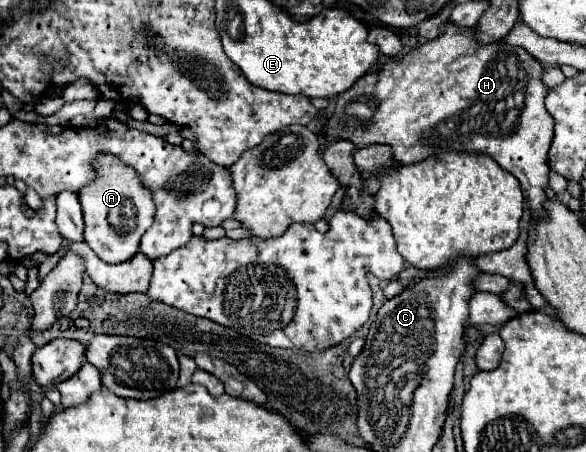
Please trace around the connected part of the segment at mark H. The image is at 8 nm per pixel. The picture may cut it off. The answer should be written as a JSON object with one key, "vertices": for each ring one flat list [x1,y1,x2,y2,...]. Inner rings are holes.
{"vertices":[[448,23,444,33,436,39,430,39,426,41,424,45,418,45,416,49,412,49,410,53,402,55,400,59,396,61,386,61,382,63,374,73,368,73,364,75,362,79,358,79,348,91,344,91,342,95,338,95,336,99,336,109,332,113,332,117,328,119,328,125,324,129,324,135,326,137,320,137,320,147,326,147,326,143,330,141,336,141,336,139,350,139,356,149,360,147,366,147,370,143,388,143,392,145,394,149,394,157,402,163,416,163,416,161,422,161,430,155,436,155,438,151,478,151,478,153,486,153,490,155,502,169,510,171,520,183,522,183,522,189,524,193,528,195,528,205,530,205,530,217,532,221,540,221,546,217,546,209,544,209,544,201,548,199,546,197,546,189,548,189,548,151,550,151,550,143,552,143,552,135,554,135,554,119,550,117,550,113,546,111,544,107,544,99,546,99,546,93,548,93,548,85,544,85,542,81,542,75,544,75,544,67,526,51,526,49,520,49,520,47,510,47,506,45,504,41,496,41,496,43,490,43,490,45,482,45,478,41,478,29,476,27,460,27,460,25,454,25,454,23],[362,97,368,97,376,103,376,113,368,119,368,121,358,121,358,101]]}

